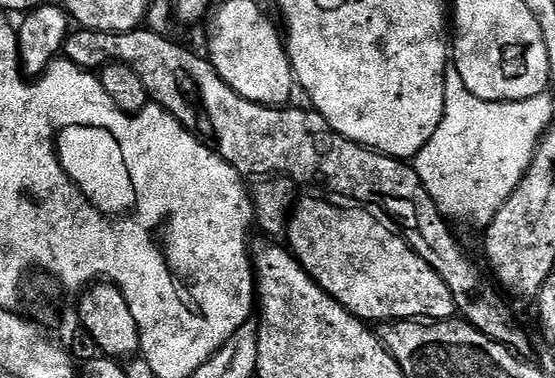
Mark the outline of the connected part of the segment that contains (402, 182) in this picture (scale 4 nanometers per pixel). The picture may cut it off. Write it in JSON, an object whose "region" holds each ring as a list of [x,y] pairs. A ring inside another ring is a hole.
{"region":[[[78,27],[66,39],[64,57],[76,67],[87,71],[101,70],[102,66],[109,65],[112,61],[132,67],[136,75],[140,75],[140,83],[144,83],[144,91],[148,91],[151,102],[173,113],[175,119],[182,122],[186,129],[196,131],[197,136],[209,142],[214,152],[219,153],[243,178],[270,179],[277,175],[279,178],[289,179],[295,186],[315,185],[318,189],[335,193],[330,194],[335,198],[347,197],[350,200],[347,202],[373,207],[375,210],[383,209],[387,213],[385,216],[397,226],[404,240],[416,251],[416,255],[420,255],[420,259],[424,259],[424,263],[428,263],[428,267],[432,267],[432,271],[436,271],[436,275],[444,279],[448,291],[452,291],[455,310],[480,332],[488,335],[488,339],[499,341],[511,353],[523,359],[529,358],[529,335],[514,322],[513,313],[496,292],[490,289],[485,293],[478,290],[478,269],[474,266],[473,259],[466,257],[461,243],[454,238],[454,233],[450,230],[451,222],[443,217],[432,195],[428,195],[424,183],[420,183],[420,175],[413,164],[400,157],[377,153],[375,149],[369,149],[366,145],[340,135],[319,113],[314,112],[313,108],[290,109],[291,107],[258,105],[254,101],[244,99],[236,91],[232,91],[232,87],[224,83],[224,79],[220,79],[209,59],[205,56],[197,57],[192,50],[185,49],[182,45],[173,45],[170,39],[167,34],[153,33],[148,27],[123,33],[92,31]]]}

